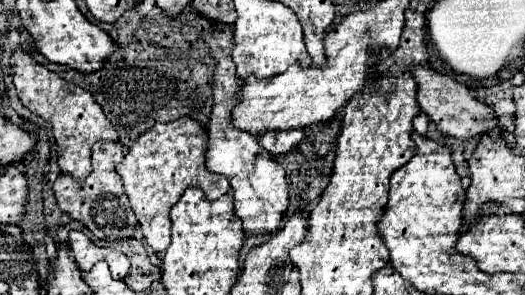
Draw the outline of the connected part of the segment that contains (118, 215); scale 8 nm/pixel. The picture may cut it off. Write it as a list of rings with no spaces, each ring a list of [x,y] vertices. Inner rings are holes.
[[[96,143],[92,147],[92,173],[86,179],[72,179],[68,175],[60,175],[54,183],[58,207],[72,219],[86,225],[96,239],[116,241],[124,237],[134,237],[138,225],[136,215],[130,209],[128,195],[124,193],[122,179],[116,173],[116,165],[122,161],[122,157],[124,147],[120,143]]]

